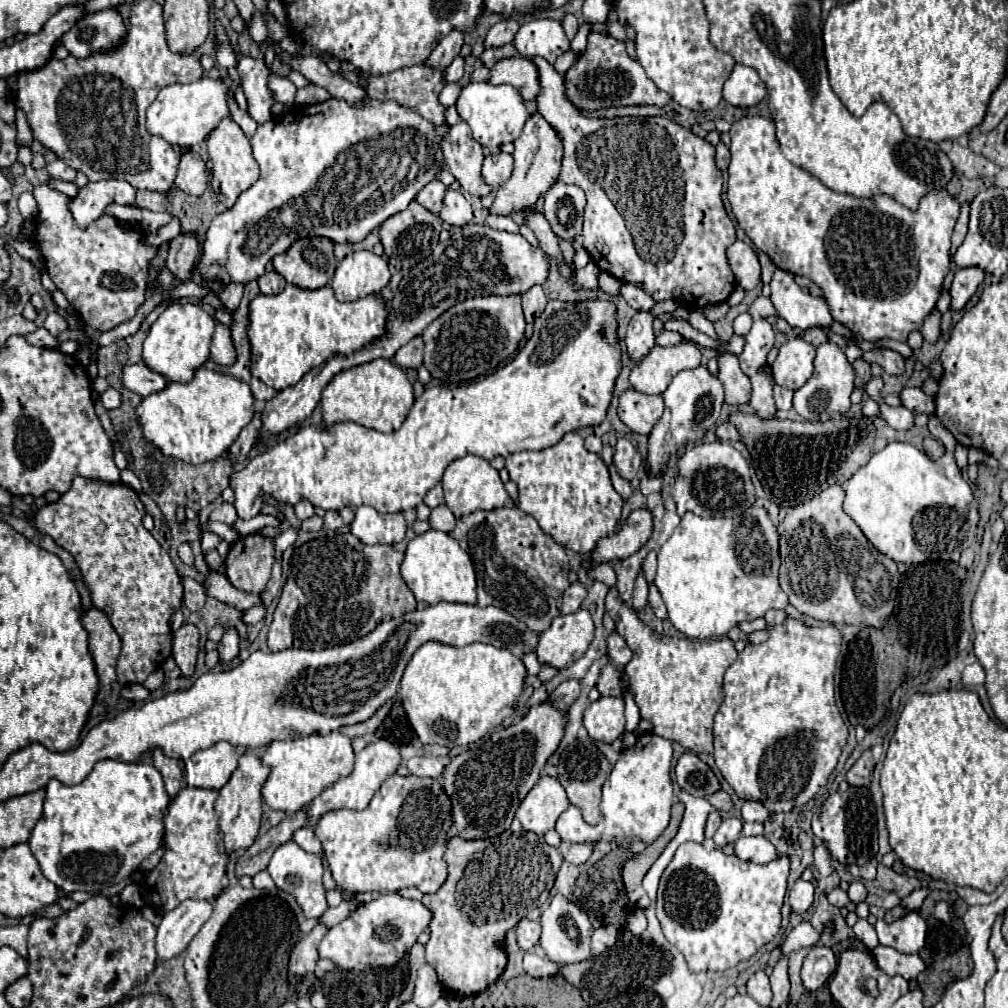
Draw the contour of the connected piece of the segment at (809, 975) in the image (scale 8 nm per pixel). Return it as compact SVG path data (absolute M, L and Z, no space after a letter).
M815 945L807 953L807 957L803 961L803 969L801 969L801 979L803 979L805 991L813 993L819 987L823 987L827 983L827 979L835 973L835 969L837 969L837 961L835 961L833 951L829 947Z

